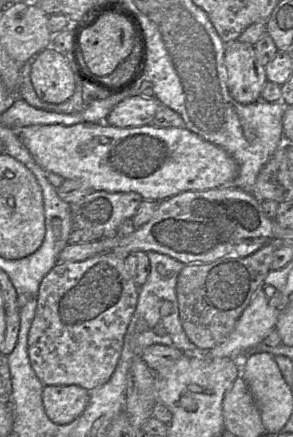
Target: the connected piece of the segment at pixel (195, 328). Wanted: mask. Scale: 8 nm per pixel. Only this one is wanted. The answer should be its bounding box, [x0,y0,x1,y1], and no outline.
[176,245,275,350]

